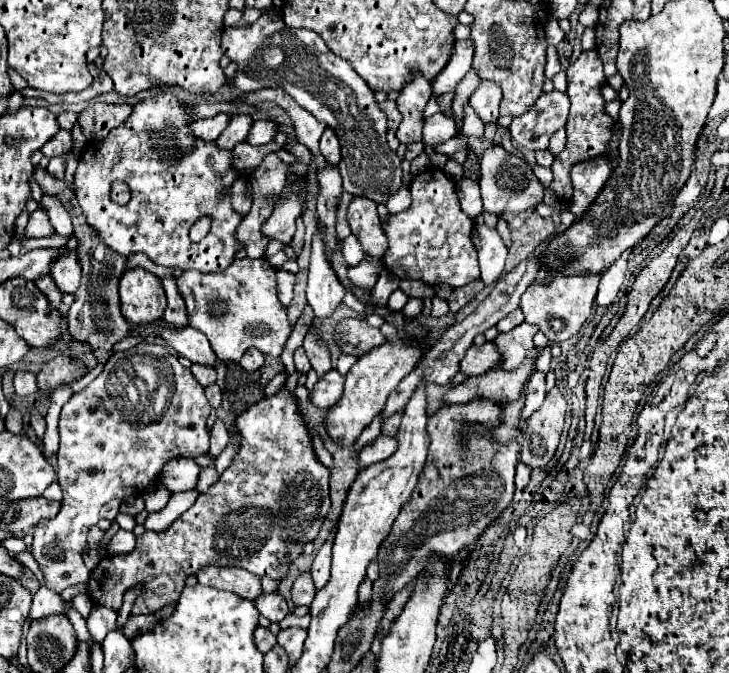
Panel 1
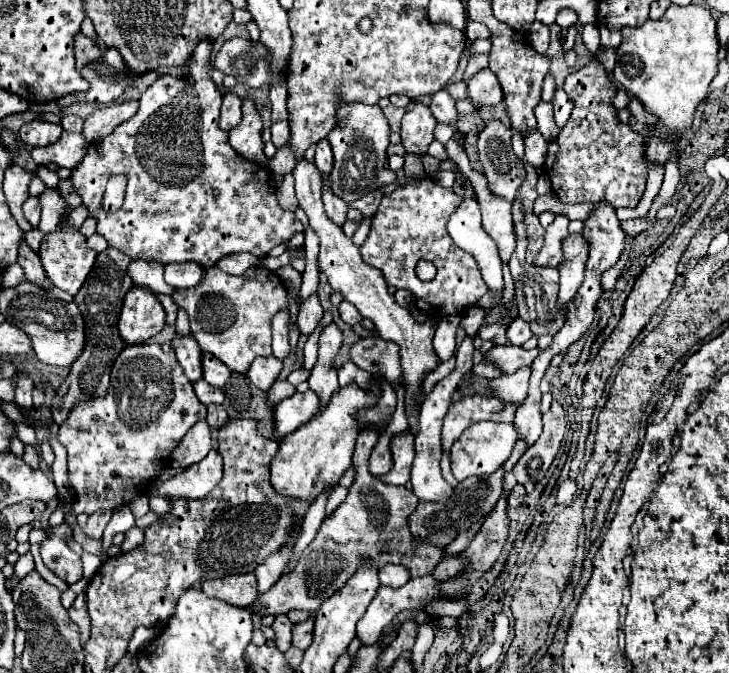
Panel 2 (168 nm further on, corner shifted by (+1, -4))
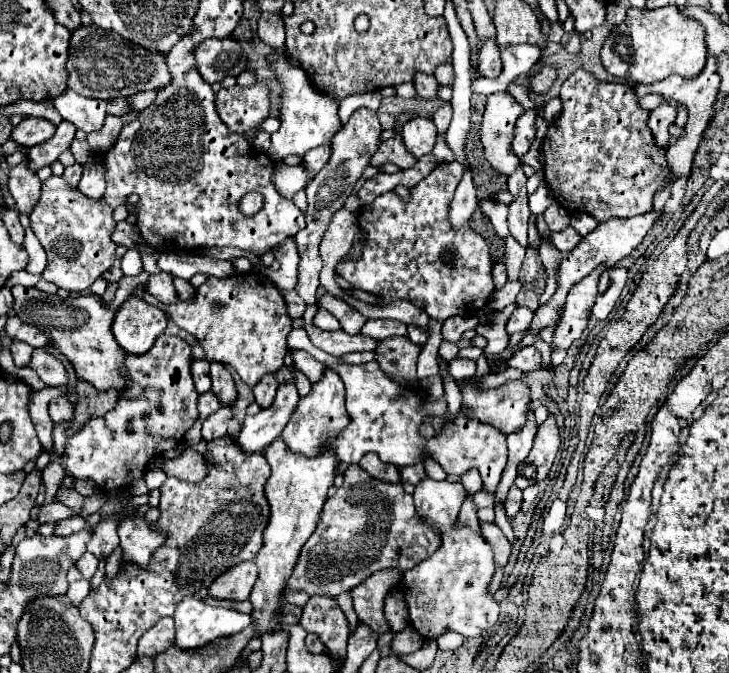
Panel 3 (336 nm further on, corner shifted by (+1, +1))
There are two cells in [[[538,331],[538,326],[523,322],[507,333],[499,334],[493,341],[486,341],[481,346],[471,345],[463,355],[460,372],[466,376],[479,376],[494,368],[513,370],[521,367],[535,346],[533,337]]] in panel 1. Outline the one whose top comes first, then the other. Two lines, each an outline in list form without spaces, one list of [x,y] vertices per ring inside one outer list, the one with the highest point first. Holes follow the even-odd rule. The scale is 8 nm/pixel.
[[[520,323],[507,333],[501,333],[493,340],[499,354],[501,354],[501,370],[513,370],[521,367],[521,363],[529,358],[529,352],[533,350],[533,337],[539,331],[538,326],[530,323]]]
[[[486,341],[481,346],[471,345],[468,348],[463,355],[460,372],[466,376],[479,376],[490,369],[499,368],[499,364],[502,364],[499,349],[494,341]]]

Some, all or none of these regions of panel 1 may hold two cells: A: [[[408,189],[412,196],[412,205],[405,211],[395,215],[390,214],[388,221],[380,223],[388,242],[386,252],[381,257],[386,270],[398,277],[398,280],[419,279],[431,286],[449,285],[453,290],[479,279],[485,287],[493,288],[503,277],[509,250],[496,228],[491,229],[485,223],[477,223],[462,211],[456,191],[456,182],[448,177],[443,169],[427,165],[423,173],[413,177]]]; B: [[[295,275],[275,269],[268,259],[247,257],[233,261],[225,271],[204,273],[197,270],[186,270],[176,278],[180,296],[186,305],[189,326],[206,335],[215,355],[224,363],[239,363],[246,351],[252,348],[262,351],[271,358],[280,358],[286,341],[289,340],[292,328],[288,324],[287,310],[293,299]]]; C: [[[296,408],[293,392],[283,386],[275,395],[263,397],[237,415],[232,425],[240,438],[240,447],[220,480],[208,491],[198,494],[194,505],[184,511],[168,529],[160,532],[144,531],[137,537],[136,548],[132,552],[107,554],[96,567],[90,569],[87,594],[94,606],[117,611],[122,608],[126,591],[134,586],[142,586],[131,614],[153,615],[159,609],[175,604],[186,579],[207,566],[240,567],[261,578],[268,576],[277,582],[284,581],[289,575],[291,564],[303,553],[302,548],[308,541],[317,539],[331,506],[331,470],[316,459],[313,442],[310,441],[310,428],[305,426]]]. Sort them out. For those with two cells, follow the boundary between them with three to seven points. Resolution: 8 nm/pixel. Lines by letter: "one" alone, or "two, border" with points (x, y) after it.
A: two, border (475, 222), (472, 225), (470, 237), (477, 256), (480, 278)
B: two, border (277, 269), (277, 300), (286, 310)
C: one

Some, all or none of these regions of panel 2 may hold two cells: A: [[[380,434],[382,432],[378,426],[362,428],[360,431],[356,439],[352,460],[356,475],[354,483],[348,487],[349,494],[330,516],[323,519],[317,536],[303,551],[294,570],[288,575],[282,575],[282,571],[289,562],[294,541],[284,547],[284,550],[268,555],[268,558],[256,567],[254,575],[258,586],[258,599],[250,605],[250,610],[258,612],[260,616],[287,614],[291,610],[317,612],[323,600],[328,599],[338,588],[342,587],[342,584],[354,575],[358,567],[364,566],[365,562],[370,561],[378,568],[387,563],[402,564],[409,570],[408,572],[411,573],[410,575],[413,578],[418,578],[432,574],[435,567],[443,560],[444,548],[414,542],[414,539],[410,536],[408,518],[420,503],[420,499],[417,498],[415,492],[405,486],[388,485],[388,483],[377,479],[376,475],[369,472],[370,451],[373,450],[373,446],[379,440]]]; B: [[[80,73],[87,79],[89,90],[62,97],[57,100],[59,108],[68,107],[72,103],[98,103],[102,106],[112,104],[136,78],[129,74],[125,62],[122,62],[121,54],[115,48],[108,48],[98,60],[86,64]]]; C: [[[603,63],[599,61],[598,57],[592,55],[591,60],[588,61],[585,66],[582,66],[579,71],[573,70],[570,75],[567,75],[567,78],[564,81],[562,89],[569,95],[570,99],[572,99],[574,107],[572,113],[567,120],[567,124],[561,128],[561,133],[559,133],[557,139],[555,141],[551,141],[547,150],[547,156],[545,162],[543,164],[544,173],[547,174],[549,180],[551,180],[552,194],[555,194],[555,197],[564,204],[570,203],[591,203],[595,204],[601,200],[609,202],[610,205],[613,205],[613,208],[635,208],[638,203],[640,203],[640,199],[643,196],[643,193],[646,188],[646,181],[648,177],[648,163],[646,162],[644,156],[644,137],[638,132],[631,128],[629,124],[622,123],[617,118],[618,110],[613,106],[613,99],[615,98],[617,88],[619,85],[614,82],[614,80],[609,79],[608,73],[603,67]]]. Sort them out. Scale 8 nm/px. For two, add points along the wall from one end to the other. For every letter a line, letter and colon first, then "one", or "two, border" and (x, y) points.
A: two, border (282, 575), (267, 590), (258, 594)
B: one
C: one

